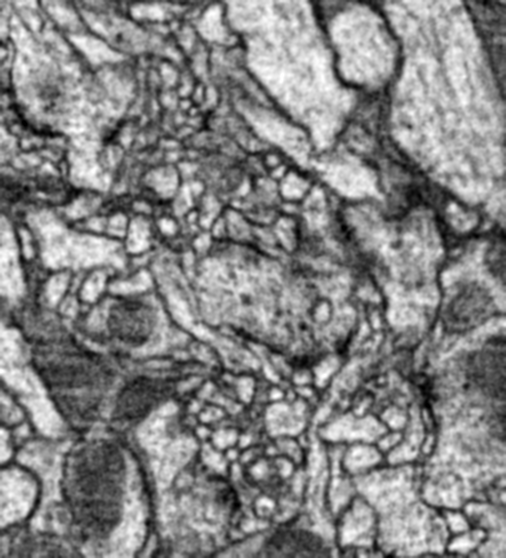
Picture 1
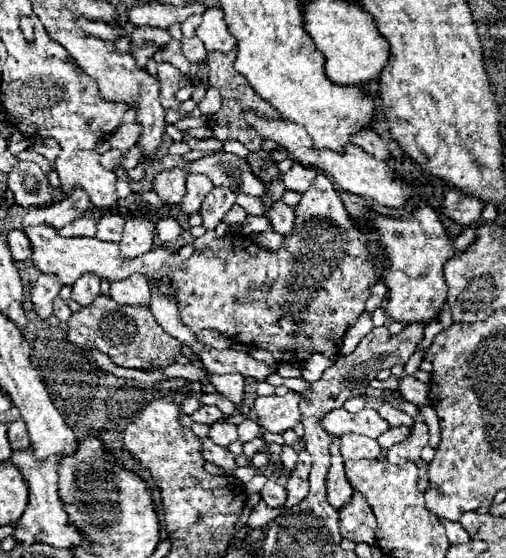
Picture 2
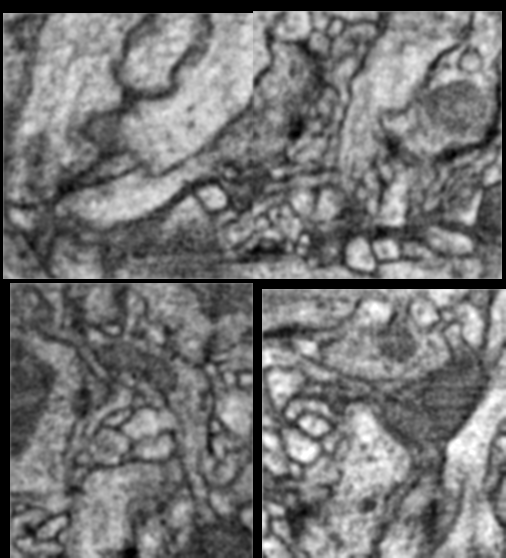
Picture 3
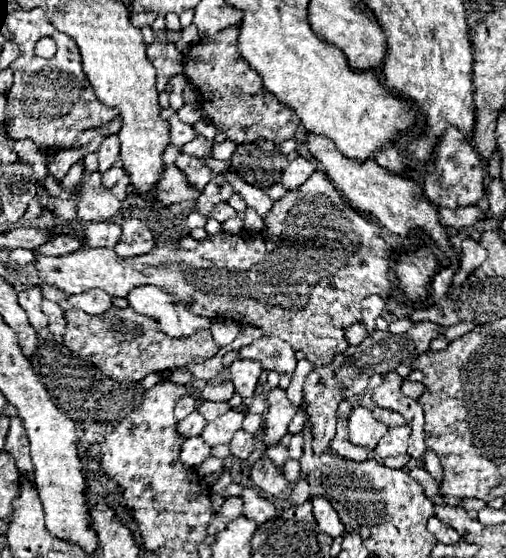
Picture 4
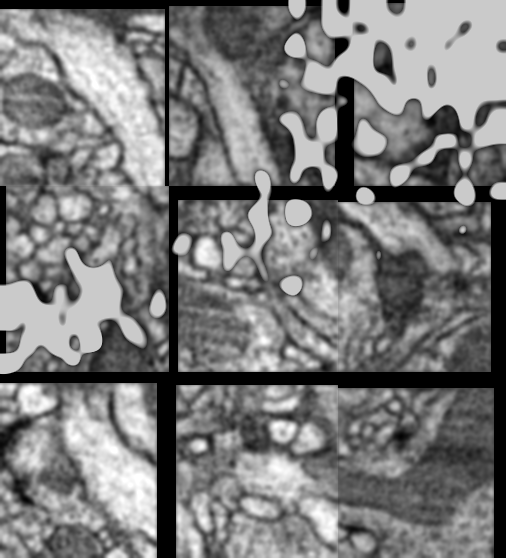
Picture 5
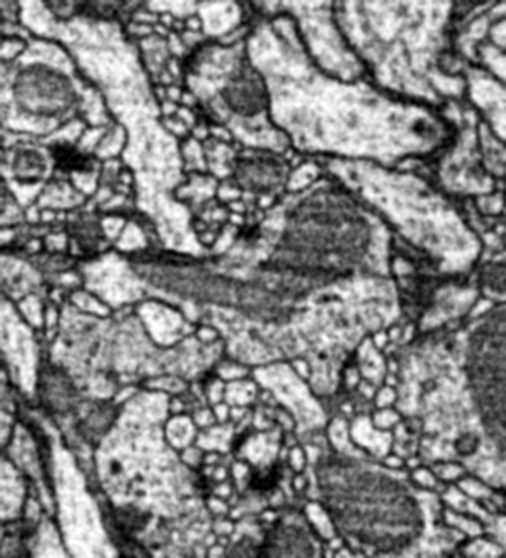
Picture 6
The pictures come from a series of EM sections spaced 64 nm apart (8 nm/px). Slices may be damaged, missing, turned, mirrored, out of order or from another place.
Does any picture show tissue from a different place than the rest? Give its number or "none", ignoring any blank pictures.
none

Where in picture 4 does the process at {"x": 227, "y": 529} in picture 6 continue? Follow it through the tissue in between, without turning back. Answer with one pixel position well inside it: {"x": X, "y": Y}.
{"x": 230, "y": 511}

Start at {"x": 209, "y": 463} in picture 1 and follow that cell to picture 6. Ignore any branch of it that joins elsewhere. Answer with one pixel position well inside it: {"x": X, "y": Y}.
{"x": 192, "y": 456}

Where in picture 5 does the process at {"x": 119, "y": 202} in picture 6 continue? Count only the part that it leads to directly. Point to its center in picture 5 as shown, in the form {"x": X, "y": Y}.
{"x": 287, "y": 406}

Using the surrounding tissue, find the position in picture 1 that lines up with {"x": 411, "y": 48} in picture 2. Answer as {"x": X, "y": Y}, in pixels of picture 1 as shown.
{"x": 416, "y": 51}

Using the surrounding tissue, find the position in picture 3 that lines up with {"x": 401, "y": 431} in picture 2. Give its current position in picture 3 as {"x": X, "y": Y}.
{"x": 108, "y": 433}

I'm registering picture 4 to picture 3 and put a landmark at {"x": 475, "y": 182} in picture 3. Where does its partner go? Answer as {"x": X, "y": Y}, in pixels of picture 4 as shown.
{"x": 9, "y": 179}

